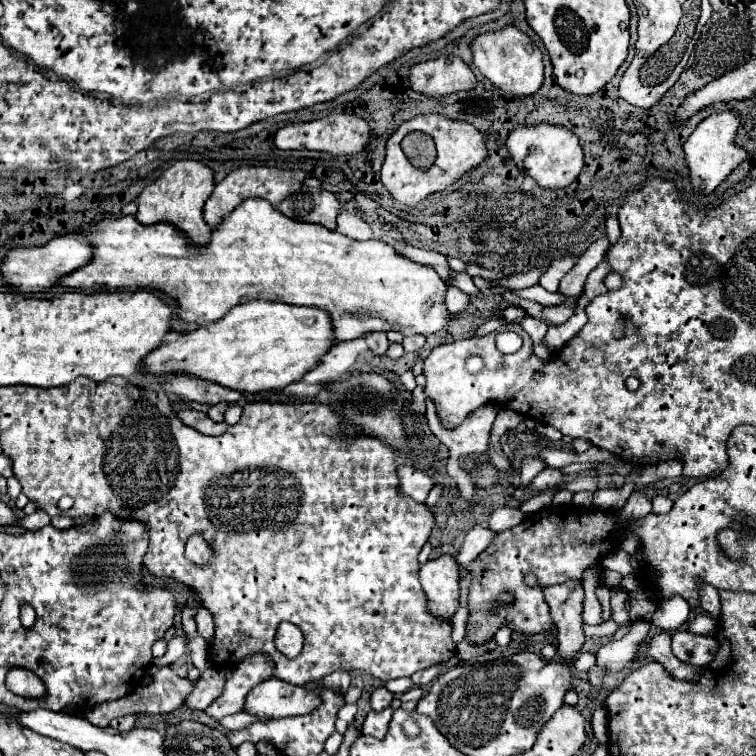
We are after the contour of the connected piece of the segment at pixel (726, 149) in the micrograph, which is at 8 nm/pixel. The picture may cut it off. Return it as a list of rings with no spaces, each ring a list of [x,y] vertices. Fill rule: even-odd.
[[[720,111],[710,117],[706,117],[694,133],[688,137],[684,143],[684,155],[686,155],[686,165],[688,165],[688,175],[692,181],[692,187],[696,193],[710,195],[742,161],[746,161],[748,153],[744,149],[738,149],[734,145],[736,129],[740,125],[740,119],[732,111]]]

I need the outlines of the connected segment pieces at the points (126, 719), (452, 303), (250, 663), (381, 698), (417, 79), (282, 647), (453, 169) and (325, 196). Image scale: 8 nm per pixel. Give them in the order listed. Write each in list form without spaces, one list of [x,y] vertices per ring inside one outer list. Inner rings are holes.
[[[124,715],[120,719],[112,719],[110,725],[118,731],[130,731],[134,727],[134,721],[136,721],[136,715]]]
[[[452,287],[452,291],[448,291],[448,297],[446,297],[446,307],[448,307],[448,311],[452,311],[452,313],[462,313],[462,311],[468,309],[470,301],[472,301],[470,295],[466,295],[464,291]]]
[[[252,655],[226,671],[226,687],[222,695],[204,709],[206,715],[222,719],[244,709],[244,699],[252,687],[272,675],[272,659],[268,655]]]
[[[378,687],[378,689],[372,693],[372,697],[370,697],[370,707],[372,707],[374,711],[382,711],[382,709],[386,709],[386,707],[392,703],[392,699],[394,699],[394,695],[392,695],[386,687]]]
[[[438,57],[414,65],[410,69],[410,85],[418,93],[440,99],[456,91],[470,91],[476,87],[476,77],[462,59]]]
[[[284,621],[284,623],[280,623],[278,629],[276,629],[274,645],[276,645],[276,649],[286,657],[297,657],[300,655],[300,649],[302,649],[302,631],[300,631],[296,625]]]
[[[420,115],[420,117],[414,117],[406,123],[402,123],[396,133],[388,139],[388,145],[386,145],[386,161],[382,165],[382,183],[384,187],[388,189],[388,193],[408,205],[408,207],[416,207],[418,203],[422,203],[428,195],[432,193],[438,193],[438,191],[446,191],[452,183],[456,183],[458,179],[462,179],[468,171],[476,169],[478,165],[482,165],[488,157],[488,149],[486,149],[486,143],[484,143],[484,135],[472,127],[470,123],[460,123],[460,121],[452,121],[444,115]],[[412,131],[422,131],[422,133],[428,133],[434,143],[436,143],[436,149],[438,149],[438,157],[436,157],[436,163],[422,171],[422,169],[416,169],[402,153],[402,139],[412,133]]]
[[[302,187],[278,205],[278,211],[288,219],[300,223],[316,223],[326,229],[336,229],[336,217],[340,213],[338,199],[322,187]]]

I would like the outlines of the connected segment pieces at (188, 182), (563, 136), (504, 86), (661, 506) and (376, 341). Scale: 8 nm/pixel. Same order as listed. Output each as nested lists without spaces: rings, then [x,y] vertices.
[[[176,161],[170,169],[166,169],[152,185],[148,185],[140,193],[136,219],[142,225],[156,225],[160,221],[170,221],[170,225],[176,225],[176,229],[190,239],[190,245],[202,249],[208,245],[210,239],[210,227],[202,217],[202,207],[212,191],[214,191],[214,173],[210,167],[206,167],[200,161]]]
[[[540,123],[536,127],[516,125],[510,131],[506,147],[508,147],[514,163],[526,175],[530,175],[542,189],[554,191],[554,189],[570,187],[578,179],[582,165],[584,165],[578,137],[574,133],[570,133],[566,127],[556,127],[556,125],[548,125],[548,123]]]
[[[504,27],[502,31],[478,35],[472,41],[472,53],[474,53],[474,65],[478,67],[478,71],[486,79],[490,79],[498,89],[510,95],[516,95],[516,97],[534,95],[544,83],[542,53],[532,43],[532,39],[516,27]]]
[[[656,495],[656,497],[652,499],[652,511],[658,513],[658,515],[660,515],[660,513],[668,513],[668,511],[672,509],[672,505],[674,505],[672,499],[670,499],[670,497],[664,497],[664,495]]]
[[[372,333],[372,337],[366,337],[366,343],[368,343],[370,351],[374,351],[376,355],[384,355],[384,351],[388,351],[388,347],[390,347],[386,333]]]

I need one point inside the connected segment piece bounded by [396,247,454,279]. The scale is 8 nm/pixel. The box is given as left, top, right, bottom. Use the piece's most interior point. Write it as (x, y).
(433, 258)

